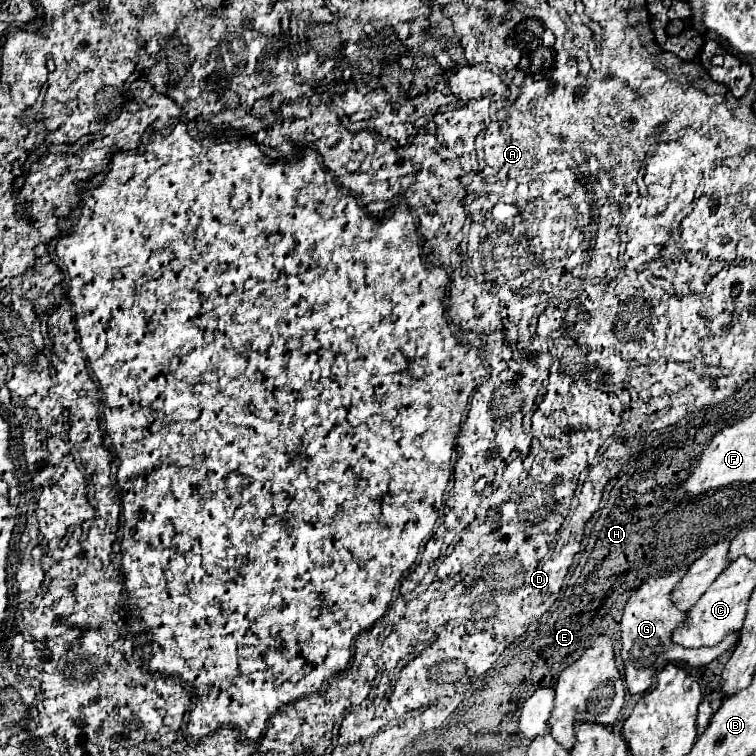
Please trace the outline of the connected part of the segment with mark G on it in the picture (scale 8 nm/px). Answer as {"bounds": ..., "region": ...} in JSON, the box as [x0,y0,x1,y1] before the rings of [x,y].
{"bounds":[621,568,737,694],"region":[[[685,568],[677,570],[677,572],[669,572],[663,574],[659,578],[647,578],[643,580],[643,584],[639,586],[639,590],[635,590],[625,606],[623,612],[623,620],[621,620],[621,660],[623,660],[623,672],[625,672],[625,682],[631,694],[643,694],[651,688],[653,678],[657,676],[659,668],[663,668],[665,664],[685,664],[685,666],[705,666],[709,662],[713,662],[715,658],[719,658],[721,654],[725,654],[727,650],[731,650],[731,646],[737,642],[737,632],[729,634],[721,644],[713,646],[713,648],[701,648],[701,650],[687,650],[683,646],[673,644],[671,640],[671,632],[673,628],[685,618],[685,612],[677,610],[669,596],[671,590],[675,586],[677,580],[681,580],[681,576],[685,576]]]}

